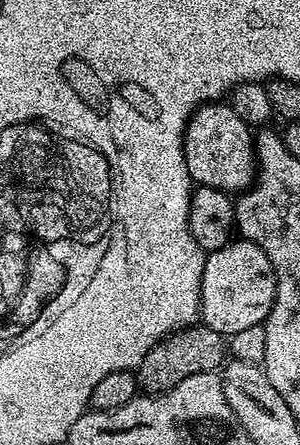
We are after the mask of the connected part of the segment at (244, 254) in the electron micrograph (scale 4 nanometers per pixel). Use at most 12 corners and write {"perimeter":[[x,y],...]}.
{"perimeter":[[255,242],[206,255],[200,323],[220,336],[264,324],[277,275]]}

